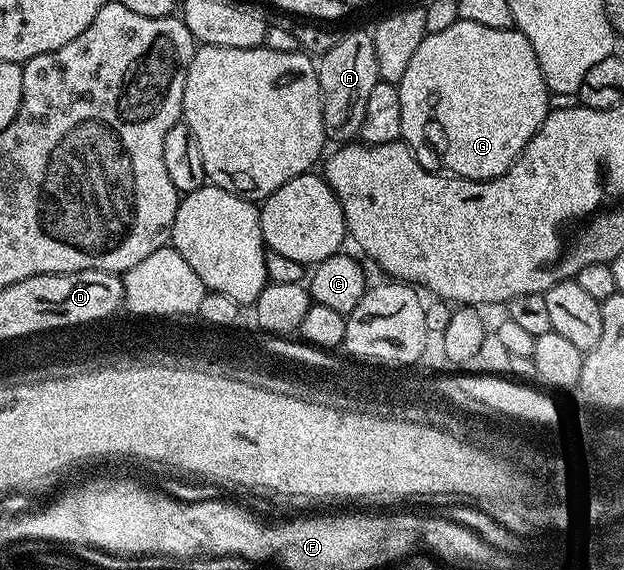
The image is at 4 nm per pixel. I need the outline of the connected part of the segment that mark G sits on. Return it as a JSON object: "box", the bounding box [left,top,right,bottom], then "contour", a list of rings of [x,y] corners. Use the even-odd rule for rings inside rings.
{"box":[397,19,549,179],"contour":[[[459,19],[449,29],[441,29],[441,33],[427,34],[417,45],[417,53],[409,60],[405,68],[405,77],[397,85],[401,97],[401,136],[408,144],[423,143],[428,139],[439,150],[443,163],[452,176],[461,179],[496,179],[501,177],[517,161],[517,157],[527,148],[529,141],[539,132],[539,126],[547,119],[549,110],[549,92],[547,82],[543,80],[541,65],[537,61],[537,53],[533,53],[533,45],[518,29],[489,29],[489,25],[477,25],[477,21]]]}

